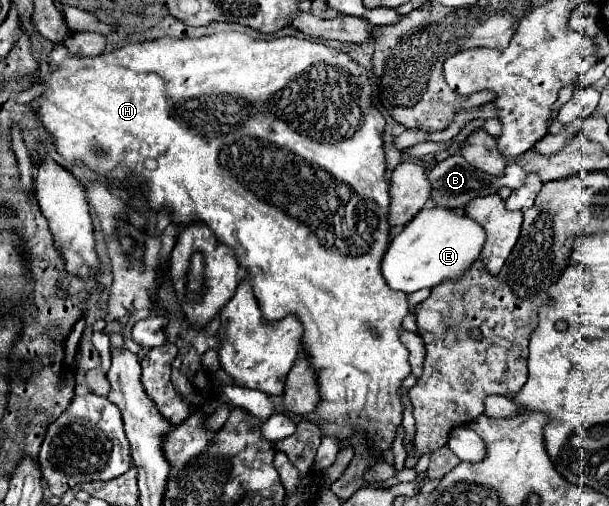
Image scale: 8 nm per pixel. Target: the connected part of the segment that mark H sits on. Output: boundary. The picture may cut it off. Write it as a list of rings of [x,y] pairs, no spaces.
[[[226,31],[226,33],[216,33],[216,35],[208,35],[208,37],[200,37],[200,39],[172,39],[172,37],[162,37],[156,41],[146,41],[146,43],[134,43],[134,45],[126,45],[124,49],[116,49],[112,53],[106,55],[98,55],[98,57],[74,57],[70,55],[64,47],[56,47],[52,49],[52,53],[48,55],[48,67],[50,73],[42,77],[44,83],[44,93],[42,93],[42,105],[38,107],[38,117],[44,123],[44,127],[48,129],[48,133],[54,137],[54,143],[58,147],[58,153],[68,161],[68,163],[84,163],[88,169],[92,169],[94,173],[98,173],[100,177],[106,179],[114,179],[114,181],[124,181],[124,179],[138,179],[142,181],[148,189],[142,189],[148,197],[148,205],[158,211],[162,205],[166,205],[170,209],[170,221],[174,221],[178,227],[192,223],[192,221],[202,221],[206,223],[218,241],[226,243],[228,247],[232,247],[236,251],[236,257],[240,261],[242,267],[246,267],[246,271],[252,275],[252,287],[254,287],[254,295],[258,299],[258,305],[262,309],[262,315],[266,321],[274,321],[274,319],[282,319],[290,313],[294,313],[296,317],[300,317],[302,325],[304,325],[304,339],[302,345],[306,349],[306,353],[310,355],[310,361],[314,365],[314,369],[318,371],[318,383],[320,383],[320,397],[322,401],[328,403],[320,403],[318,405],[318,415],[320,415],[320,427],[324,435],[336,435],[340,443],[344,443],[352,433],[364,431],[370,445],[376,447],[376,453],[382,455],[382,449],[388,449],[392,445],[396,427],[402,423],[402,403],[400,403],[400,383],[410,375],[410,363],[408,363],[408,349],[406,345],[400,341],[400,333],[402,333],[402,319],[410,313],[410,305],[408,305],[408,297],[402,291],[392,291],[380,271],[380,263],[382,257],[390,245],[390,223],[388,223],[388,215],[390,215],[390,183],[386,181],[386,157],[384,157],[384,127],[386,127],[386,119],[382,117],[382,113],[374,107],[372,103],[372,85],[368,79],[368,71],[356,63],[354,59],[350,59],[348,53],[340,51],[340,49],[332,49],[320,41],[314,41],[310,37],[296,37],[296,35],[286,35],[286,37],[278,37],[278,39],[256,39],[250,37],[246,33],[234,33],[234,31]]]

